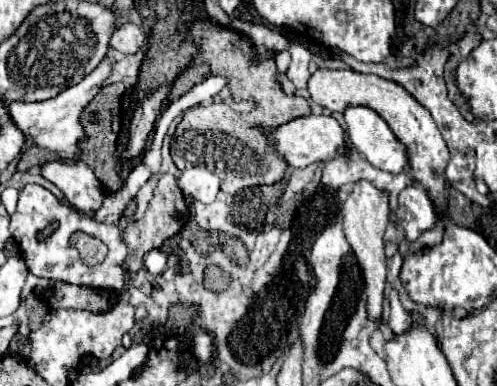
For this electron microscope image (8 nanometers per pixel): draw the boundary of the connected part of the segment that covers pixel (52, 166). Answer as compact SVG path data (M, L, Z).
M82 159L70 163L50 161L42 167L42 175L64 193L76 211L94 213L106 197L102 183Z

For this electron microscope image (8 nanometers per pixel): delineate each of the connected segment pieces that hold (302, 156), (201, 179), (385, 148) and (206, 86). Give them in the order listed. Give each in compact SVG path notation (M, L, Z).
M306 115L292 119L290 123L278 127L270 133L270 141L276 145L278 153L282 153L290 167L308 167L320 161L332 161L338 155L348 155L344 129L332 115Z
M190 167L178 177L178 187L184 197L192 197L200 203L212 203L220 191L220 179L206 167Z
M354 105L354 107L346 107L344 109L344 121L348 127L348 137L354 145L354 149L368 159L368 163L372 163L378 169L390 171L390 173L402 173L404 167L408 165L406 159L406 147L396 139L396 135L392 133L392 129L388 127L388 123L370 107L364 105Z
M208 77L204 83L196 85L190 93L186 93L184 97L180 97L178 101L174 101L170 105L170 109L178 113L184 113L188 107L194 107L194 105L200 105L202 101L208 101L210 97L218 95L218 91L222 91L226 87L226 79L224 77Z

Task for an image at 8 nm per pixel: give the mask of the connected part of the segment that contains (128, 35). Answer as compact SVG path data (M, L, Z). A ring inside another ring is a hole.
M124 23L124 25L116 25L112 37L110 37L110 45L122 53L136 53L144 47L144 33L134 25L134 23Z

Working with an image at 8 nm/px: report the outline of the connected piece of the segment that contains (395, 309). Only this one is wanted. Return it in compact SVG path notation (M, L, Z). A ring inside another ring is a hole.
M390 289L388 301L390 301L390 317L388 317L388 325L390 325L390 329L392 329L394 333L406 331L406 329L410 327L410 317L408 317L408 313L406 313L404 307L402 307L396 289Z

